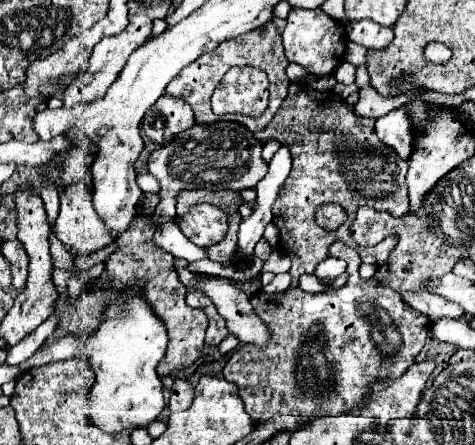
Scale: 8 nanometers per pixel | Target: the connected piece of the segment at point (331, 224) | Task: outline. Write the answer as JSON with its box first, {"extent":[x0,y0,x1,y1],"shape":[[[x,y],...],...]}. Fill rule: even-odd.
{"extent":[317,205,345,229],"shape":[[[323,205],[317,209],[317,223],[325,229],[337,229],[345,221],[345,211],[339,205]]]}

